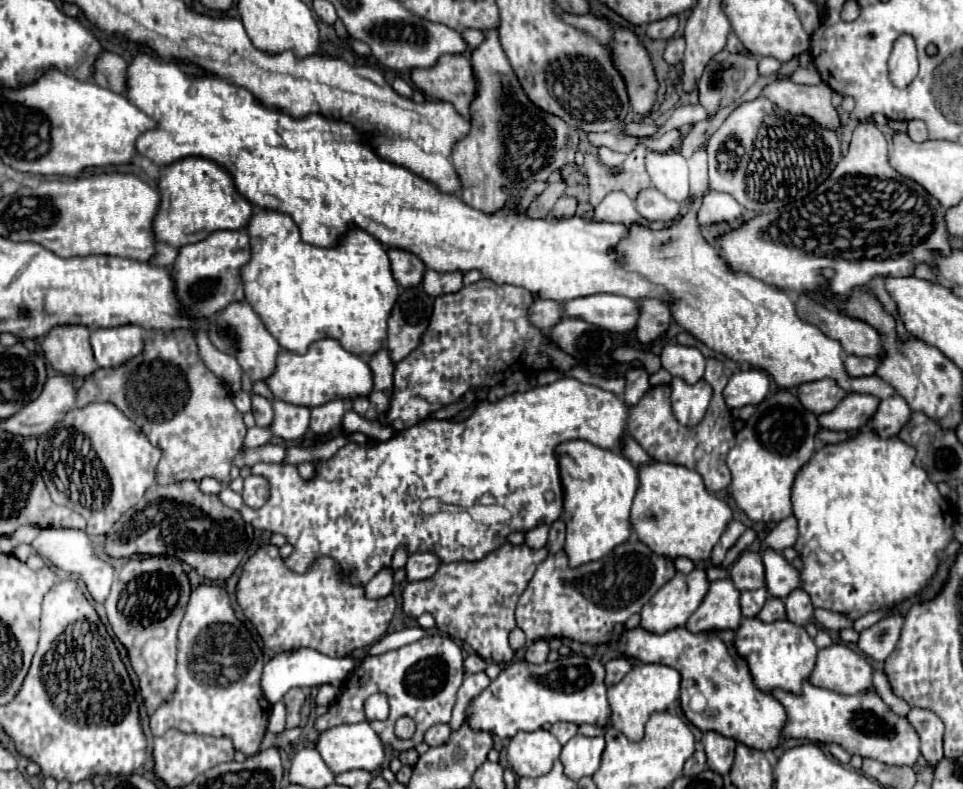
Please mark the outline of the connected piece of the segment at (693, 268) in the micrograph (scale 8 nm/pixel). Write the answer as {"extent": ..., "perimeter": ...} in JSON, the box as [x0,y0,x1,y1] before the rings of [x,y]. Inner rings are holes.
{"extent":[617,149,895,399],"perimeter":[[[699,149],[689,159],[689,175],[691,195],[695,199],[689,213],[675,227],[663,231],[631,225],[629,239],[617,247],[621,251],[621,263],[625,263],[629,271],[643,275],[655,285],[663,285],[669,291],[669,309],[673,319],[713,351],[723,353],[737,363],[745,361],[771,373],[779,387],[789,389],[807,381],[829,377],[847,393],[869,393],[877,399],[895,395],[893,387],[889,387],[889,383],[877,375],[847,375],[845,351],[841,343],[827,337],[817,325],[803,321],[797,315],[793,299],[785,291],[765,285],[747,273],[733,273],[729,269],[717,249],[703,239],[697,223],[697,207],[701,205],[707,183],[705,149]]]}

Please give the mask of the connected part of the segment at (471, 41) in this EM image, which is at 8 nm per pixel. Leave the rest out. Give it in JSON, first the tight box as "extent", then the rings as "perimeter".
{"extent":[461,29,483,49],"perimeter":[[[465,29],[465,31],[461,31],[461,37],[463,37],[465,43],[469,45],[469,49],[473,49],[473,47],[477,47],[477,45],[481,43],[483,33],[477,31],[477,29]]]}

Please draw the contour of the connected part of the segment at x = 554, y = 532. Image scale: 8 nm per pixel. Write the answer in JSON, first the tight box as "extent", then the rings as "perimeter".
{"extent":[547,519,565,553],"perimeter":[[[557,519],[551,525],[547,549],[549,549],[549,553],[559,553],[563,549],[563,545],[565,545],[565,521],[563,519]]]}

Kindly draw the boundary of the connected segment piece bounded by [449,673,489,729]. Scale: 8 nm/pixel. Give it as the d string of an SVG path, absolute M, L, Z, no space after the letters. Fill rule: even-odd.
M475 673L475 675L467 675L457 691L457 701L453 707L453 717L449 721L449 725L453 729L459 729L461 723L465 721L465 711L469 709L471 701L481 695L481 691L485 691L485 687L489 687L489 677L485 673Z

